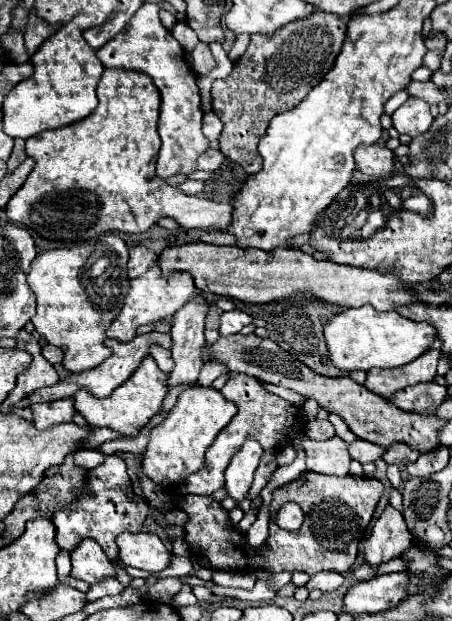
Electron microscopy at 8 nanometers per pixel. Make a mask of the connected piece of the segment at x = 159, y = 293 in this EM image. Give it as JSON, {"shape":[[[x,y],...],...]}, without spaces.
{"shape":[[[158,260],[152,264],[152,268],[130,280],[130,292],[124,300],[124,306],[122,306],[122,312],[118,314],[118,318],[112,322],[112,326],[108,328],[106,332],[106,338],[114,338],[114,340],[120,340],[120,342],[128,342],[136,336],[136,330],[144,324],[152,324],[156,320],[162,320],[162,318],[170,318],[178,308],[182,308],[192,296],[196,294],[196,286],[194,286],[194,280],[192,276],[188,276],[188,272],[172,272],[168,278],[162,274],[160,266],[158,266]]]}

